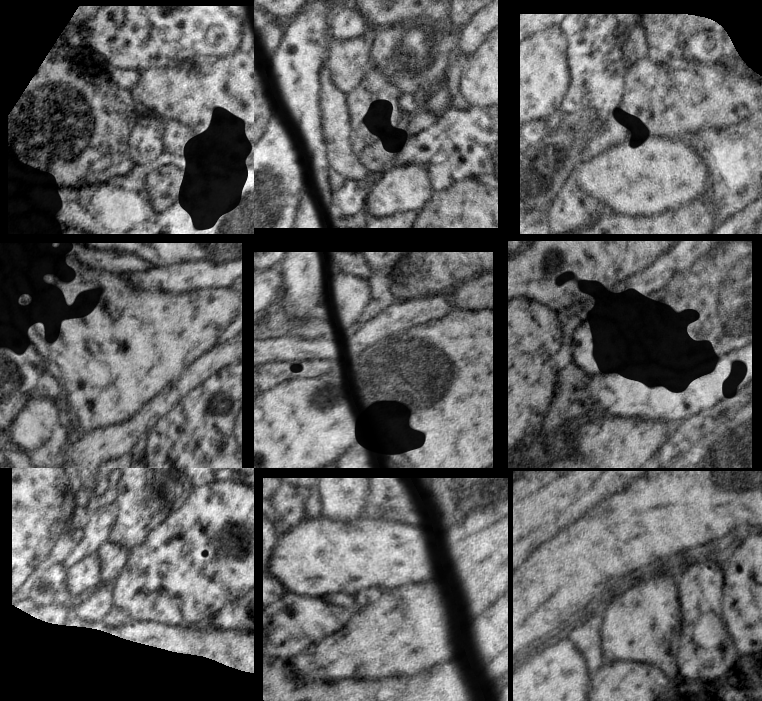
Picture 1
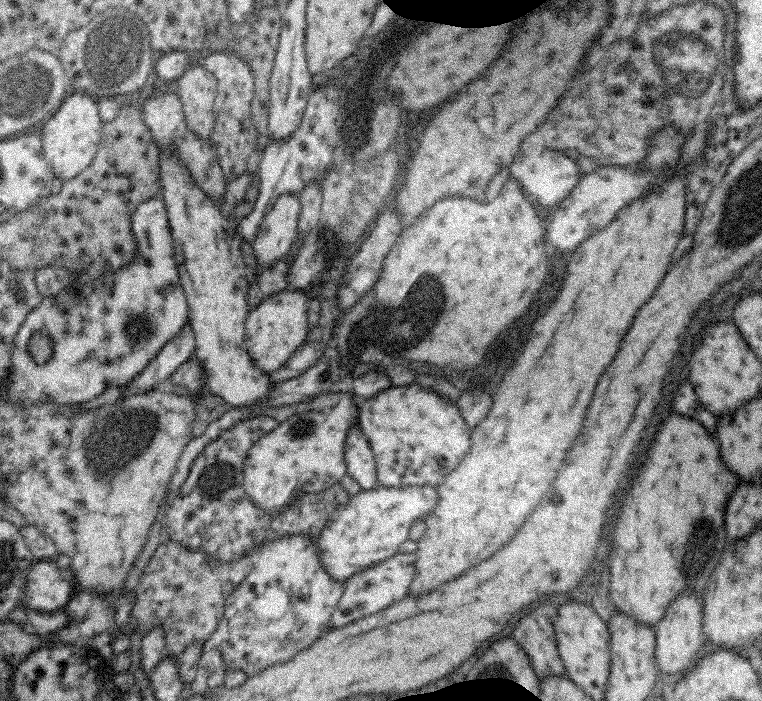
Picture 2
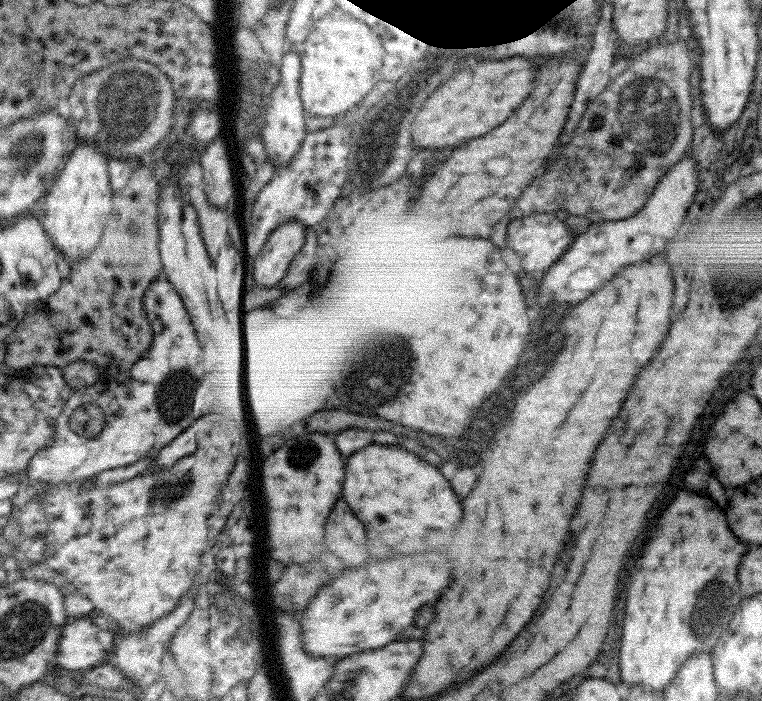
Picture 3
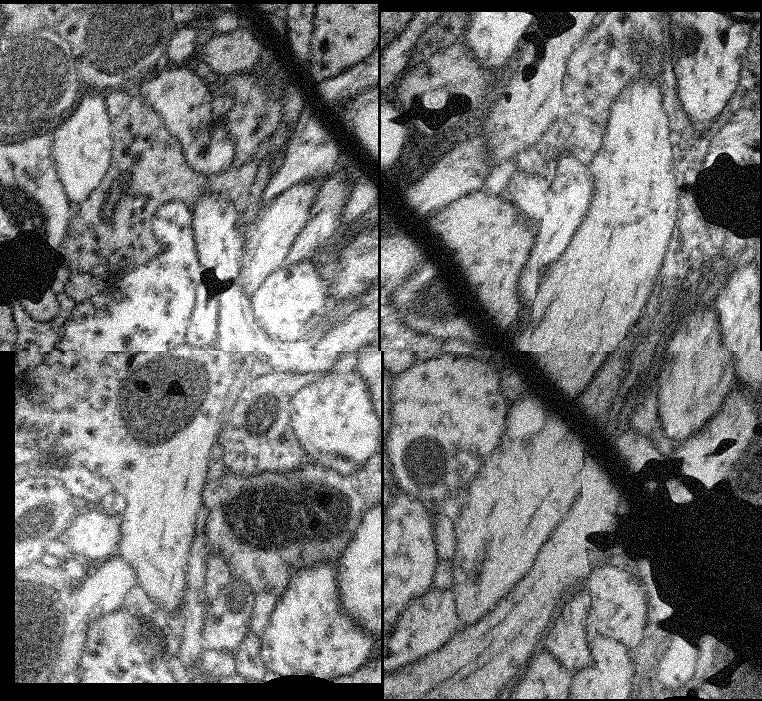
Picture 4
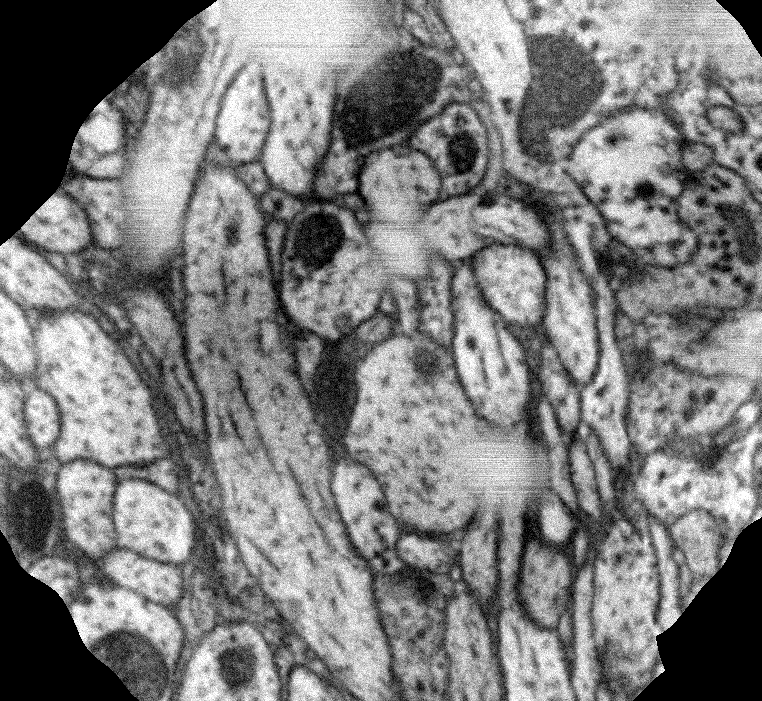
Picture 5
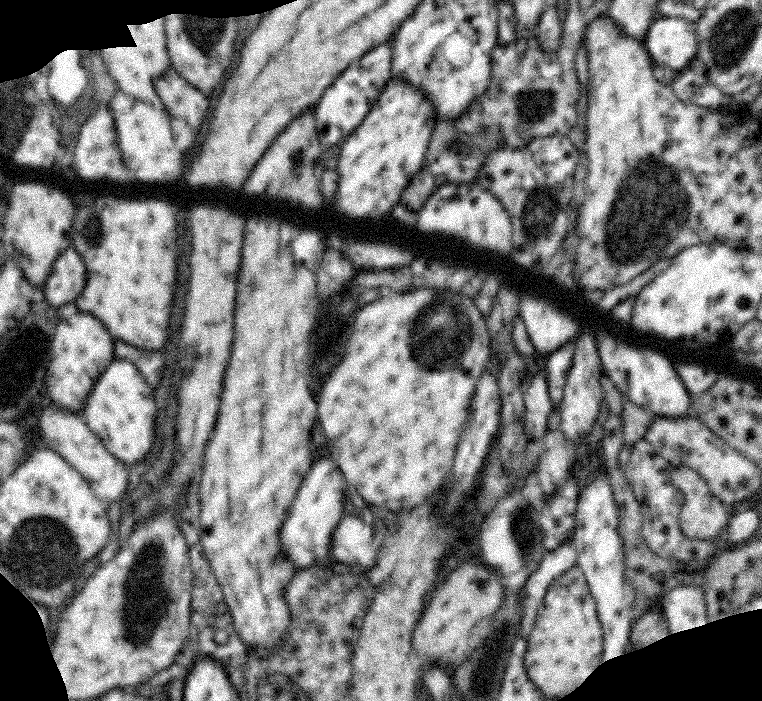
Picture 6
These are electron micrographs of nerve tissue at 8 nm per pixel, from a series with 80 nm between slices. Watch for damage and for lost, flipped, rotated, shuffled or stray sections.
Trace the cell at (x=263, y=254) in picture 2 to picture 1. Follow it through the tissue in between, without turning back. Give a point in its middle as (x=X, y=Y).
(x=404, y=189)

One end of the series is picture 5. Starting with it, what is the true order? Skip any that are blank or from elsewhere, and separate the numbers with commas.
5, 4, 6, 2, 3, 1

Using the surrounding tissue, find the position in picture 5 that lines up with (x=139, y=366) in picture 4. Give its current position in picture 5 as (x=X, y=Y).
(x=592, y=99)

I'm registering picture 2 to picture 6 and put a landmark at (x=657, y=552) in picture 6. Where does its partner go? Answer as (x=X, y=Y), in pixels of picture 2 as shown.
(x=242, y=68)

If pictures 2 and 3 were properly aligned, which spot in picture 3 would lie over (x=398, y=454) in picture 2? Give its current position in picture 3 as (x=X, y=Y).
(x=387, y=520)

